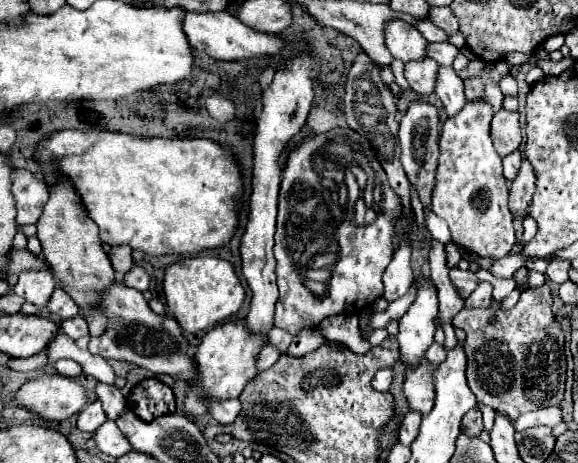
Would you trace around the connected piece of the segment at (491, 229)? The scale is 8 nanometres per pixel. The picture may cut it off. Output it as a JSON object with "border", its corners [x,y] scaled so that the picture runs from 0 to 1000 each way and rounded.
{"border":[[[837,218],[806,222],[806,231],[765,274],[761,356],[747,421],[751,460],[772,473],[782,525],[827,555],[869,559],[893,525],[886,464],[879,456],[879,404],[869,378],[869,343],[848,300],[851,231]]]}

